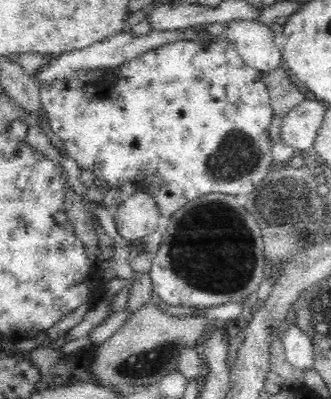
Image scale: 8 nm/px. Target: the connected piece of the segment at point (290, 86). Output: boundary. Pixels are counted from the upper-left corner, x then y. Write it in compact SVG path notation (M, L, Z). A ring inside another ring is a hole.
M282 67L264 72L262 80L269 89L272 107L278 117L284 118L286 114L304 100L307 96L299 90L291 80L290 73Z

